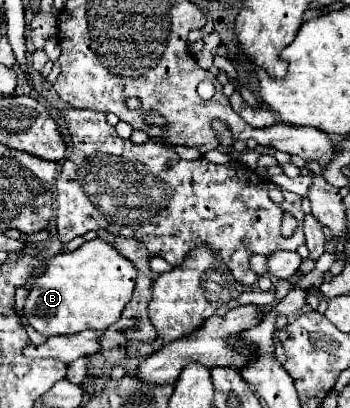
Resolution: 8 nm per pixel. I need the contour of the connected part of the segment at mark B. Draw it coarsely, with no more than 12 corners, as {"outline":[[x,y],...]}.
{"outline":[[102,239],[52,257],[22,317],[44,337],[104,331],[134,265]]}

